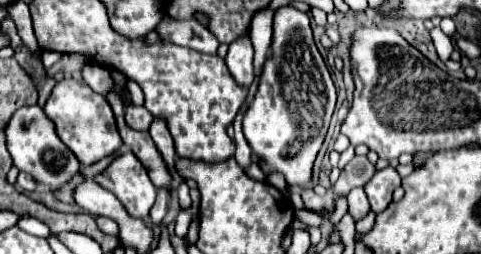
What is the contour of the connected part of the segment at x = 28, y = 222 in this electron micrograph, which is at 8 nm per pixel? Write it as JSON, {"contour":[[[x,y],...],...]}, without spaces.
{"contour":[[[22,216],[22,218],[18,220],[18,224],[16,224],[16,226],[20,226],[24,232],[34,234],[34,236],[37,237],[47,238],[48,234],[50,234],[50,230],[48,230],[48,228],[44,228],[44,224],[42,224],[40,220],[32,218],[32,216]]]}

